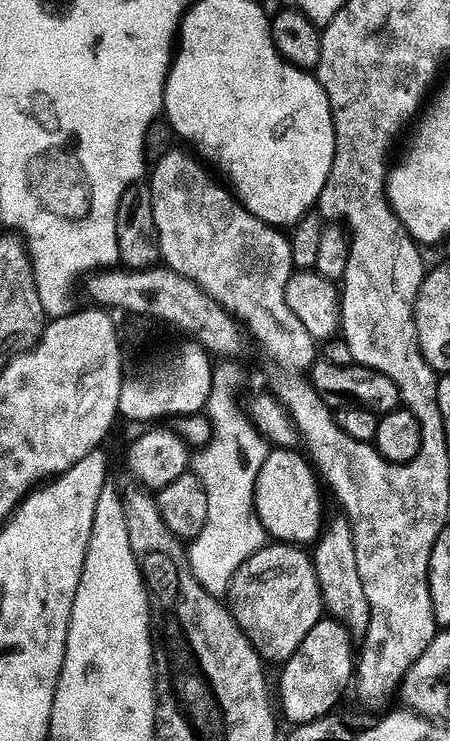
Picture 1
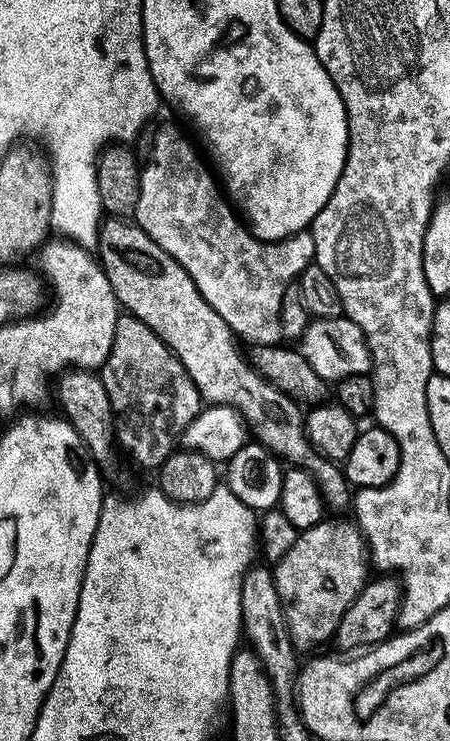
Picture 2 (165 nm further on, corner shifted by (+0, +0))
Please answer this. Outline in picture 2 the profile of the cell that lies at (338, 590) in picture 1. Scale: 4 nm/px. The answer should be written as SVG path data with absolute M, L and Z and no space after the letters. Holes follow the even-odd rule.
M115 218L105 219L100 225L98 259L121 309L135 316L146 326L150 326L150 330L154 330L154 334L158 334L158 338L162 338L162 342L168 344L169 350L180 359L182 366L186 366L186 374L194 378L194 386L198 386L200 399L205 405L235 408L244 417L259 443L270 449L281 461L309 472L320 488L320 495L323 496L329 513L344 514L347 508L349 511L353 507L354 489L349 484L348 477L344 475L343 467L337 461L327 460L325 456L321 456L316 447L308 441L306 416L301 405L289 398L286 393L279 392L275 385L252 365L251 359L240 353L240 348L236 345L237 333L229 321L228 324L224 321L225 313L214 310L214 306L210 306L210 302L202 298L194 278L186 274L186 270L178 261L170 258L170 254L166 254L166 250L162 250L162 246L158 246L158 242L150 238L150 234L142 231L139 224Z

